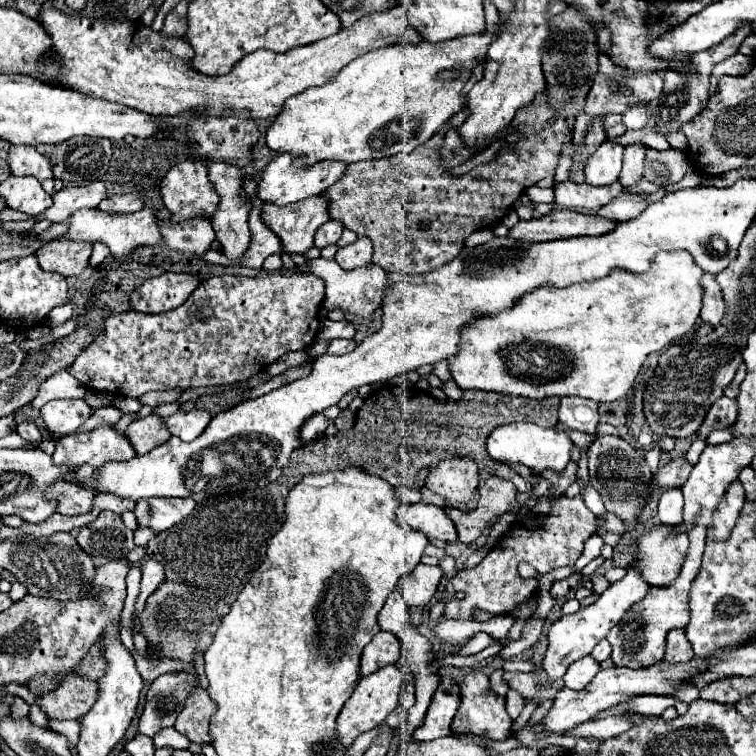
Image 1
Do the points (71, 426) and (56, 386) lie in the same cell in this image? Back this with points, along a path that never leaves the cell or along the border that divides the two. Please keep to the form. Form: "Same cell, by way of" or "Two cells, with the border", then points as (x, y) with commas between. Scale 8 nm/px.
Two cells, with the border (40, 410), (49, 401), (52, 400), (66, 398), (83, 398)

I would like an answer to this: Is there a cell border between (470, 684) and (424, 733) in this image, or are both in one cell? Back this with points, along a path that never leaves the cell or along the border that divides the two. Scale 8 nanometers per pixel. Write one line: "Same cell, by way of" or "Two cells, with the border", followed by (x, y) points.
Two cells, with the border (452, 734), (451, 723), (453, 717), (455, 716), (455, 713), (457, 713), (458, 704), (460, 704), (460, 696), (458, 696), (458, 684)

